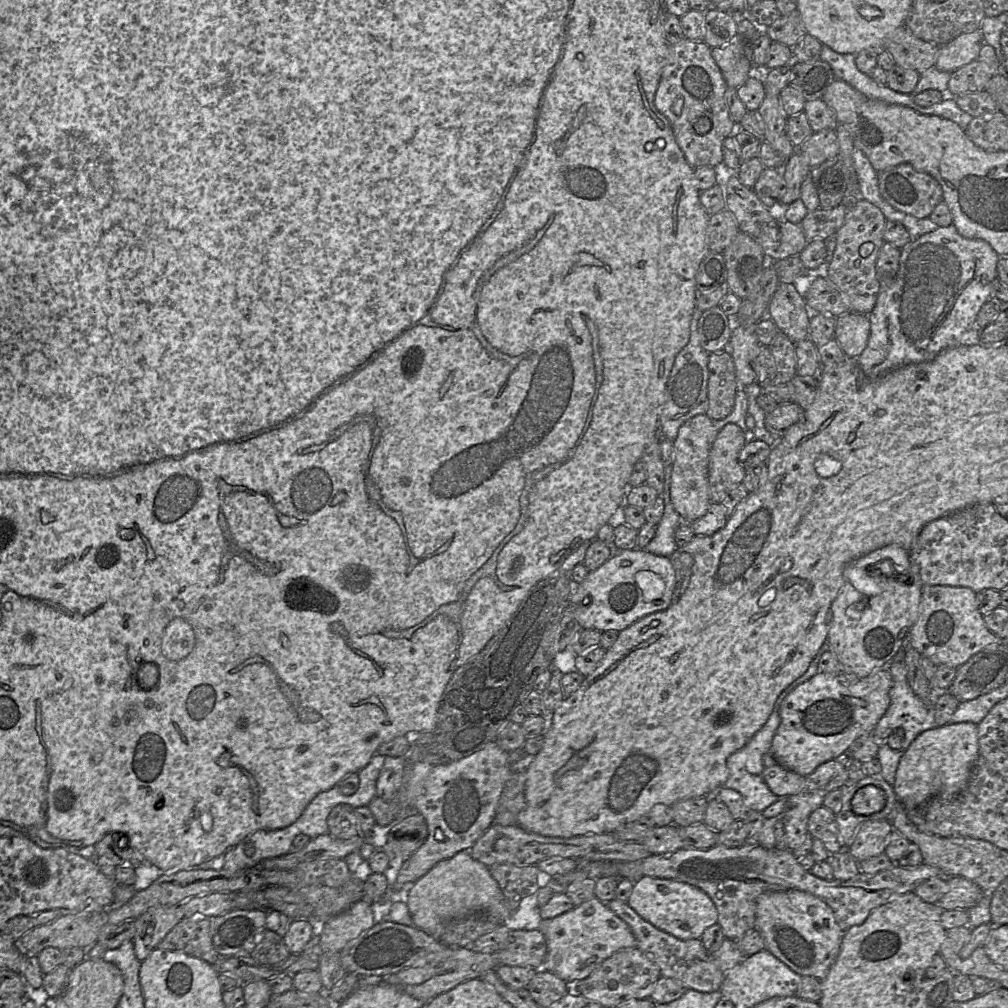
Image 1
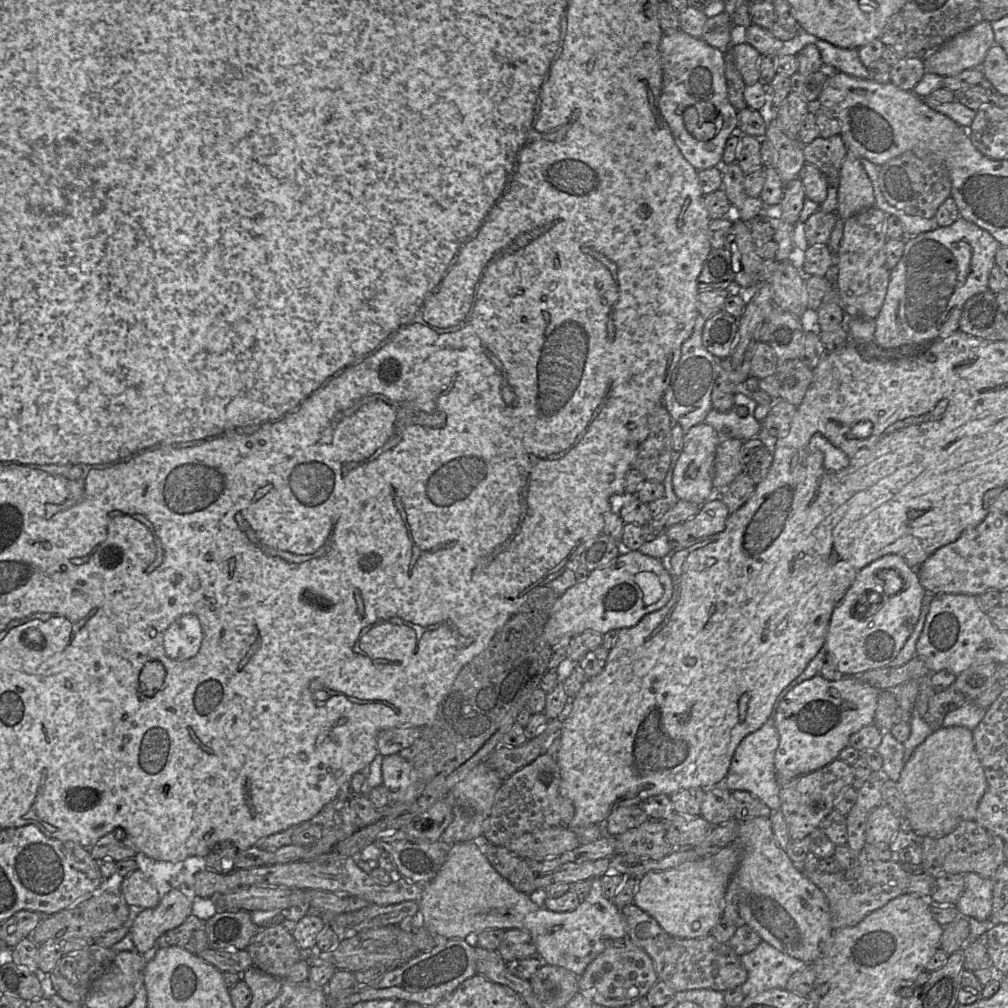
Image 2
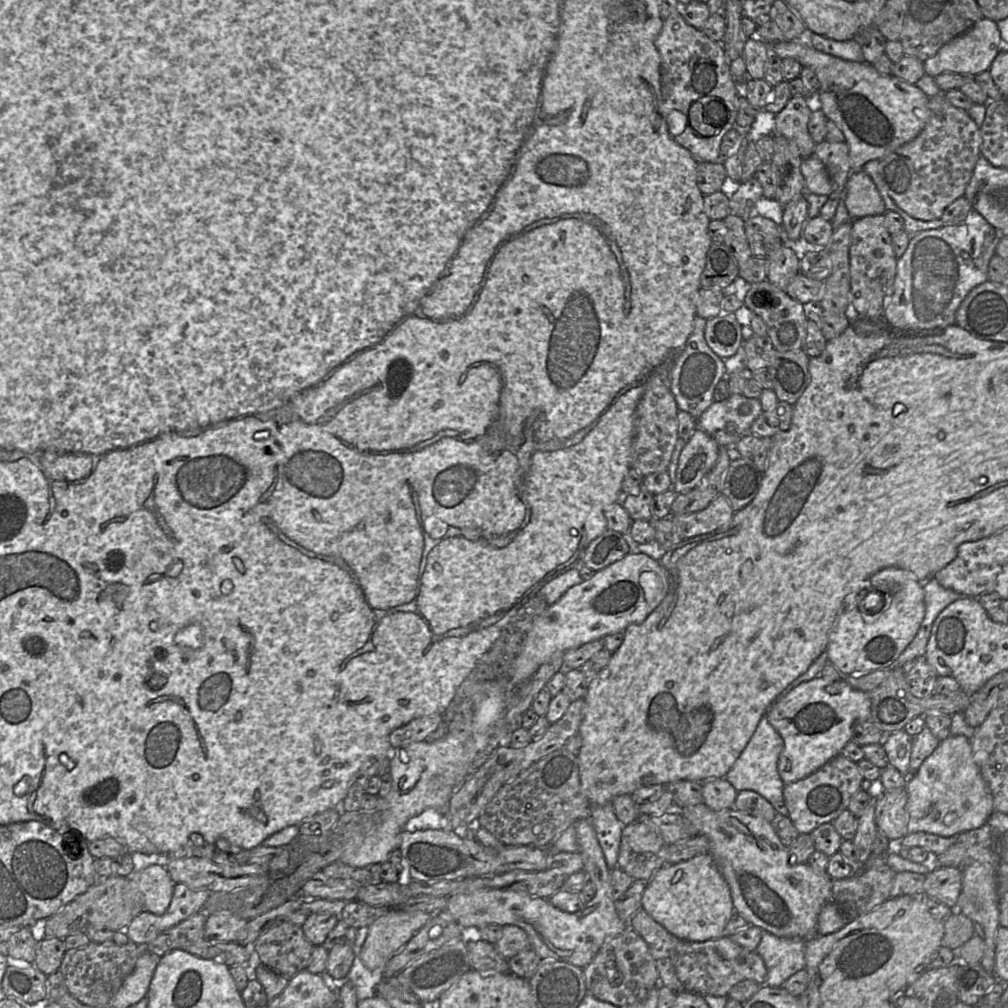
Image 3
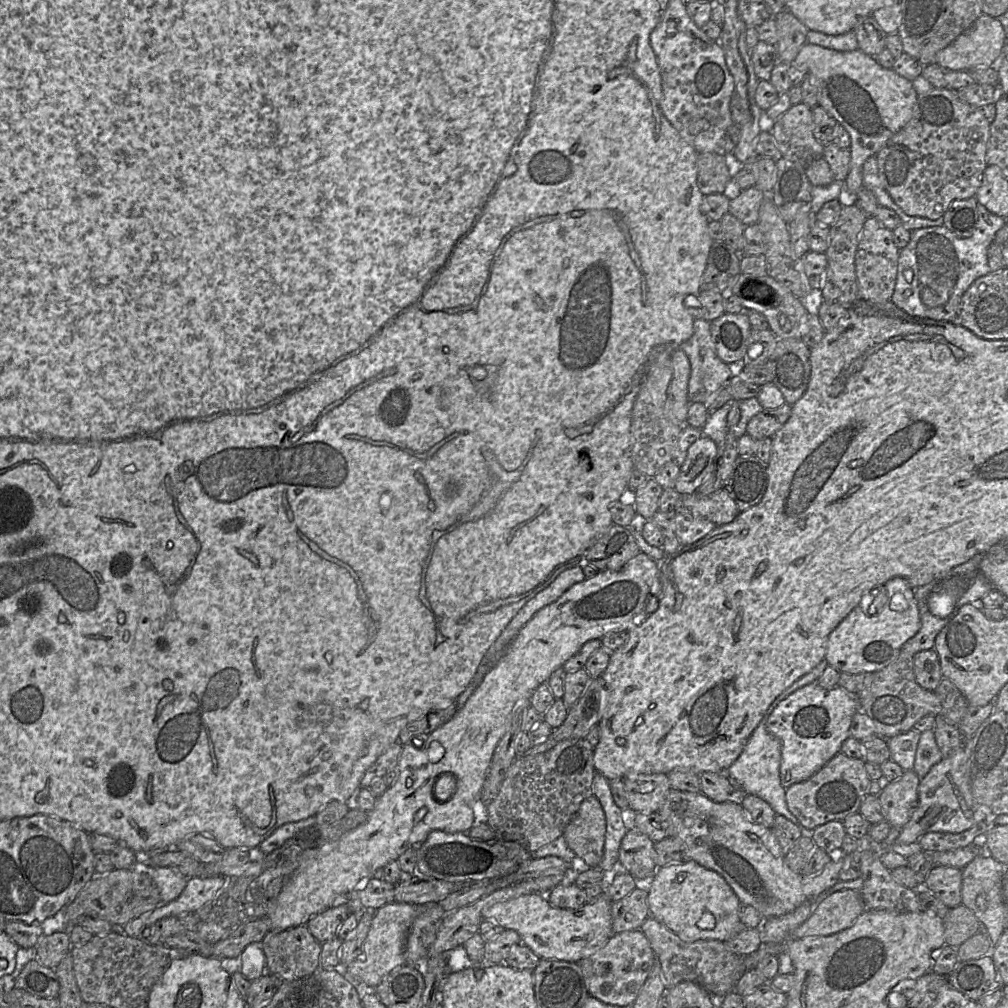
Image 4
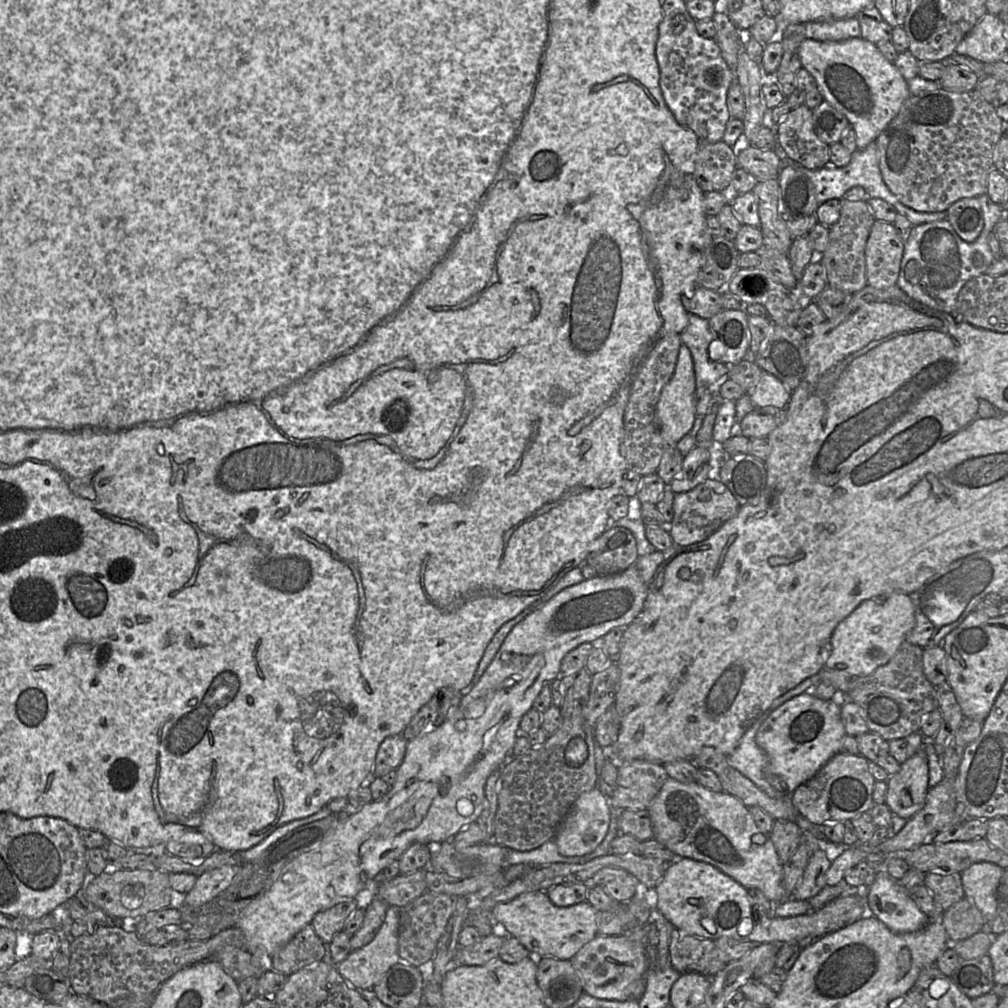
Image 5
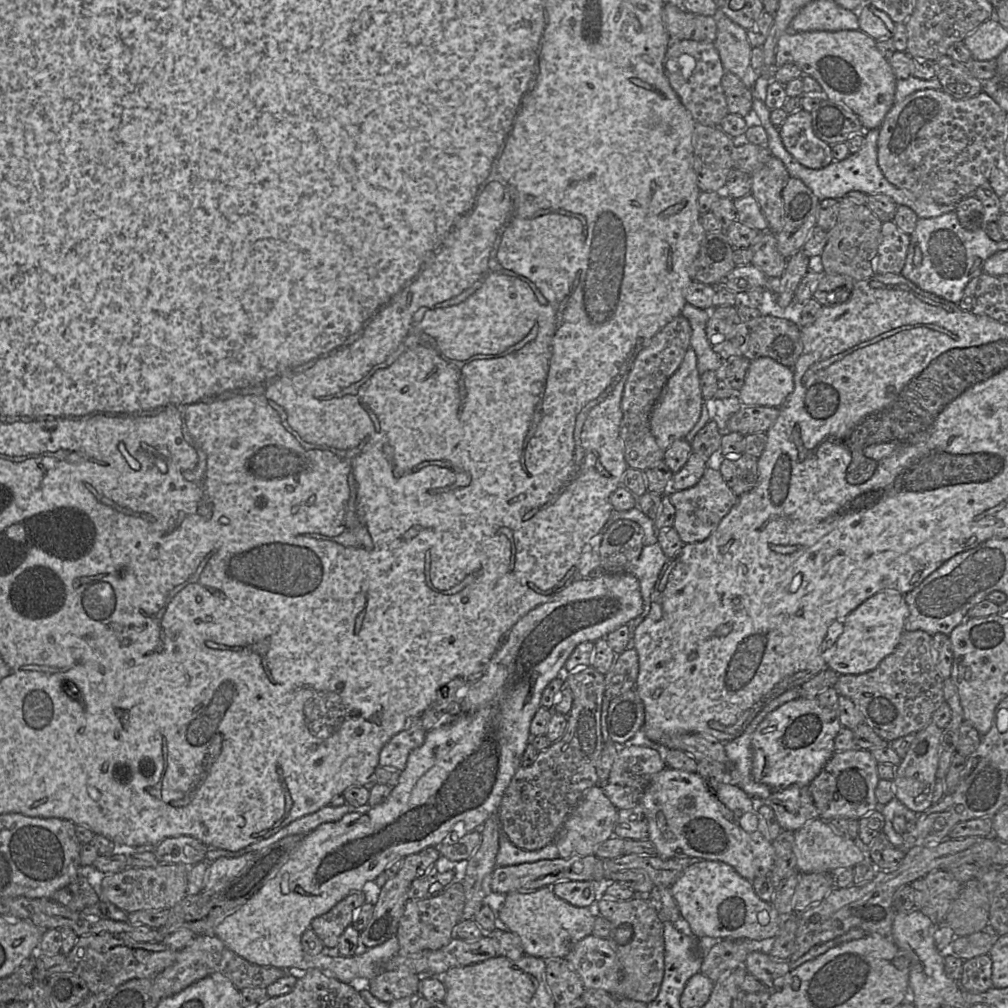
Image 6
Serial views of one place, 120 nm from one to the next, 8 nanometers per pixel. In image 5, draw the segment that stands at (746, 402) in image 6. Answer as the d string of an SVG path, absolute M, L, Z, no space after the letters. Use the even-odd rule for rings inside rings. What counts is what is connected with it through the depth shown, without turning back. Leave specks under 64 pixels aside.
M763 371L757 385L746 394L749 394L755 408L771 406L785 409L790 401L792 392L786 389L775 376Z

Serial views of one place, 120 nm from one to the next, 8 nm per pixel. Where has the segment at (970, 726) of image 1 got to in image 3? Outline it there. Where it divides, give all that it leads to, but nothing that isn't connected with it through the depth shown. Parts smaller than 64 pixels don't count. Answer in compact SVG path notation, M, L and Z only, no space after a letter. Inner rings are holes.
M950 735L940 741L917 773L906 784L907 834L926 832L942 837L956 836L987 823L994 812L993 795L975 763L970 739Z

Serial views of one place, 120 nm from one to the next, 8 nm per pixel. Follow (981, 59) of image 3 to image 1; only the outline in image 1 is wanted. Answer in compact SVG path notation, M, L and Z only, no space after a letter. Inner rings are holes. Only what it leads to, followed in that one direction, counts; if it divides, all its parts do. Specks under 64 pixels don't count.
M981 27L973 32L960 34L946 45L940 46L935 67L952 73L978 59L982 45Z

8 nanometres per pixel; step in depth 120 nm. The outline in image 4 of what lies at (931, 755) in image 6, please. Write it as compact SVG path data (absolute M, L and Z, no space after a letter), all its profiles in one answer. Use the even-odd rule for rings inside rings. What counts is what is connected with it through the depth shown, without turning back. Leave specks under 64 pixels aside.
M908 770L897 780L885 785L878 796L884 821L892 827L903 828L917 805L919 783L918 775Z

